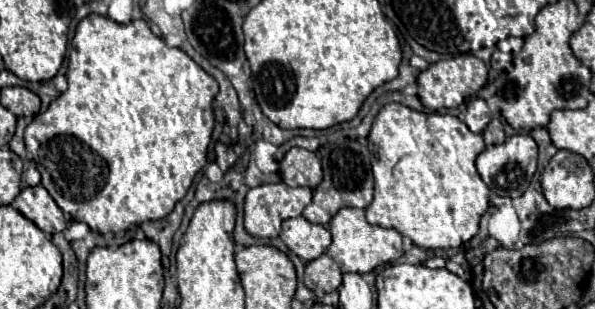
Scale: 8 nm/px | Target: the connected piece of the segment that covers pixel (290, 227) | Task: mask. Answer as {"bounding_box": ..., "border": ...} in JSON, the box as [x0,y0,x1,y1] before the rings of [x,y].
{"bounding_box":[280,217,330,261],"border":[[[294,217],[282,221],[280,239],[304,261],[318,259],[330,245],[330,231],[324,225],[306,221],[304,217]]]}

